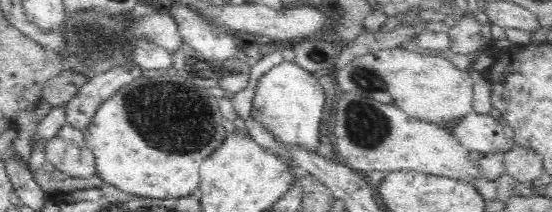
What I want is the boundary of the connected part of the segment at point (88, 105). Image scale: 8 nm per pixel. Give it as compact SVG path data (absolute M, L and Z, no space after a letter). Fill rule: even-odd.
M136 64L135 67L123 65L115 71L103 73L93 80L86 81L77 96L65 107L66 123L85 131L105 101L114 97L121 87L141 76L142 70Z

